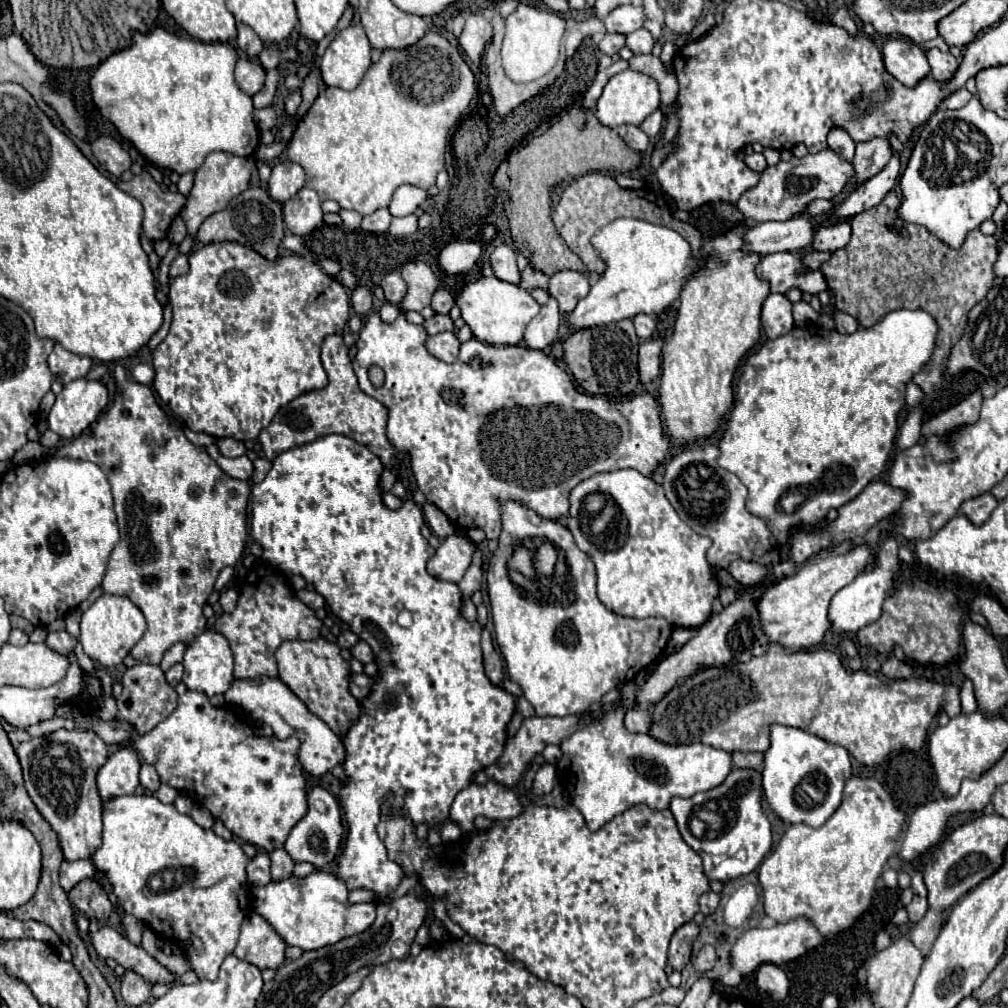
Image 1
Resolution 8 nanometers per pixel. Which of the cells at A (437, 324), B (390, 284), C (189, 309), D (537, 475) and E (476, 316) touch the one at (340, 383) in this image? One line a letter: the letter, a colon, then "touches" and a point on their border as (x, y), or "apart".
A: apart
B: apart
C: touches (309, 390)
D: touches (378, 402)
E: apart

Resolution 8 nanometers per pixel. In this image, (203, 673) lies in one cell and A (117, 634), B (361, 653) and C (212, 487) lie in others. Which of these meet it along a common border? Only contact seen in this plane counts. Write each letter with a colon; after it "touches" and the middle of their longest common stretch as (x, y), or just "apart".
A: apart
B: apart
C: touches (197, 634)

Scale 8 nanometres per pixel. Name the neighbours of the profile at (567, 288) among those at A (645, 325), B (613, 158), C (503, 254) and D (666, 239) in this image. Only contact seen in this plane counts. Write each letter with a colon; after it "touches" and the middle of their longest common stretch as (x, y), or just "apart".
A: apart
B: touches (568, 269)
C: apart
D: touches (578, 300)

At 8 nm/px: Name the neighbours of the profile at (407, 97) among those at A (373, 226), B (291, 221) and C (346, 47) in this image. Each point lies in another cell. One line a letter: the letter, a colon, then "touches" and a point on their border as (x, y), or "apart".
A: touches (374, 211)
B: touches (315, 191)
C: touches (354, 87)

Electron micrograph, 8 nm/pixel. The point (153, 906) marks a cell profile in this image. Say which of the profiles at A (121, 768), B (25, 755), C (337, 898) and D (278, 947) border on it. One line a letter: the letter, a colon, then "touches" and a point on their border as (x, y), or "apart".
A: touches (119, 795)
B: touches (101, 831)
C: touches (250, 898)
D: touches (239, 931)

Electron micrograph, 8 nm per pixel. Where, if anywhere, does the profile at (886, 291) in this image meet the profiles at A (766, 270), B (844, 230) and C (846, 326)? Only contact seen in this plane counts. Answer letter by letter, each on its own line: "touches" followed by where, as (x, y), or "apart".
A: touches (824, 277)
B: touches (848, 241)
C: touches (848, 314)

